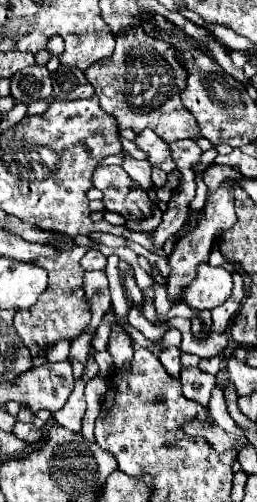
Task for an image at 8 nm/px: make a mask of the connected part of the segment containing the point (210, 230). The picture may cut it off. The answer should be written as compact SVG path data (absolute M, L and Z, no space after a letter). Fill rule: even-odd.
M225 179L221 181L221 185L215 189L215 191L209 191L207 193L207 199L205 199L205 207L203 207L203 217L197 221L195 229L187 235L183 235L171 257L169 257L169 265L171 265L171 275L169 275L169 297L171 299L177 299L183 285L189 285L191 283L191 277L195 277L195 265L199 265L201 261L207 261L209 259L209 251L211 251L211 245L217 237L219 231L227 231L233 227L235 223L235 211L233 211L233 191L235 191L235 185L237 181L235 179Z

